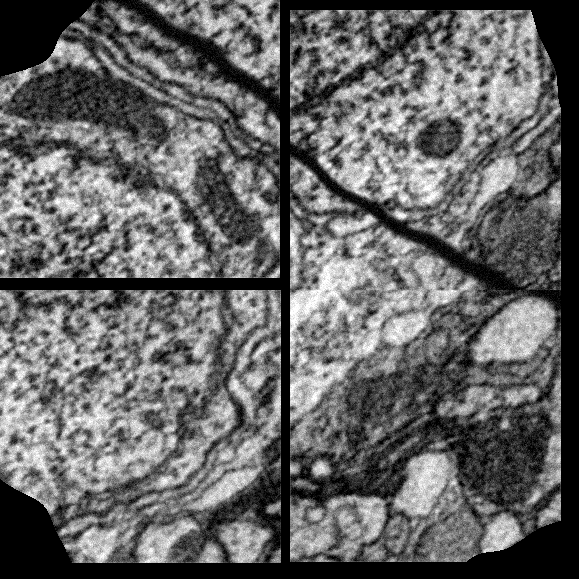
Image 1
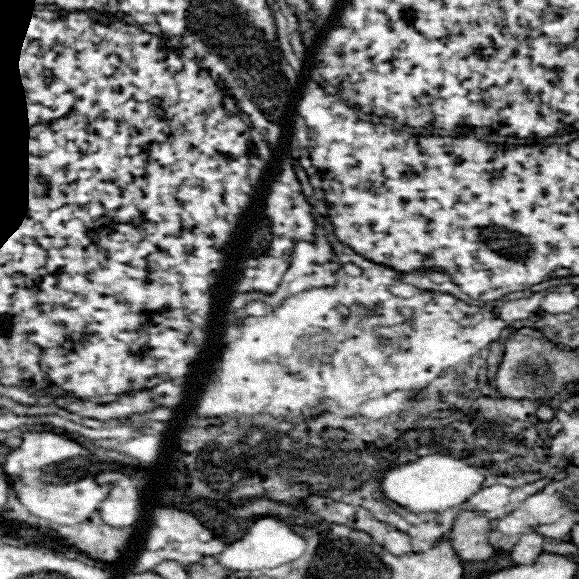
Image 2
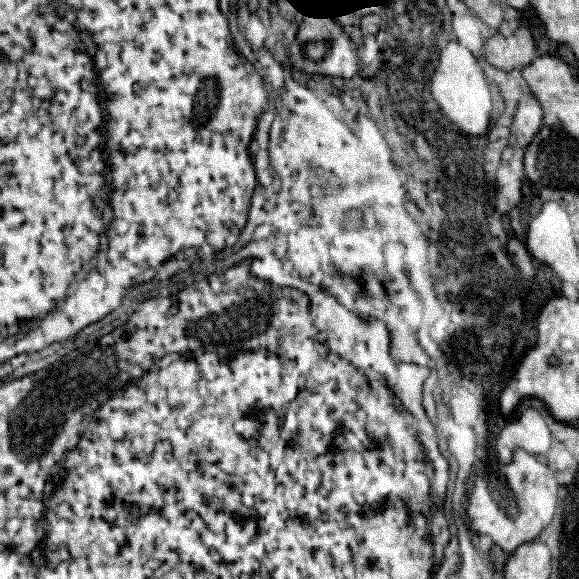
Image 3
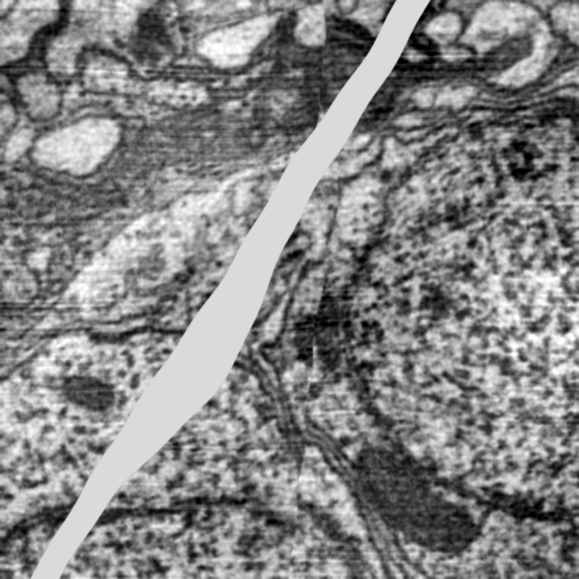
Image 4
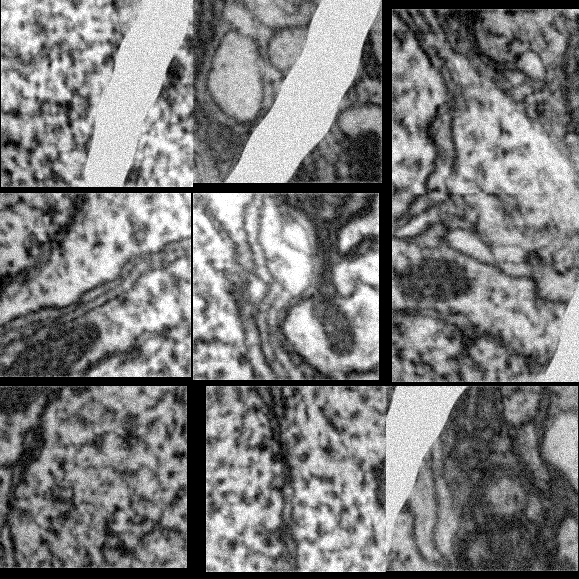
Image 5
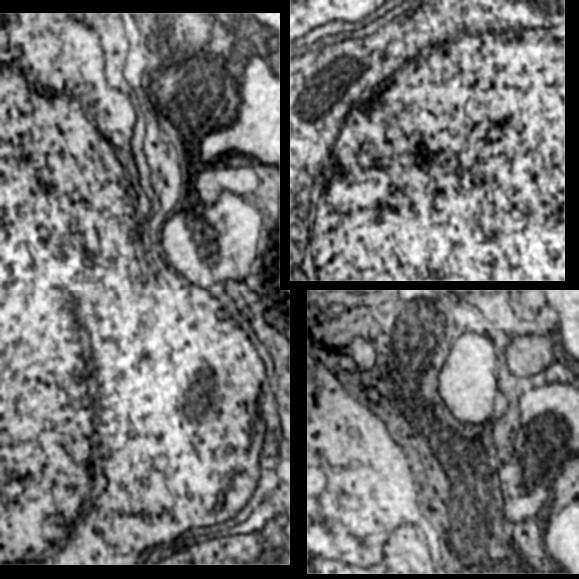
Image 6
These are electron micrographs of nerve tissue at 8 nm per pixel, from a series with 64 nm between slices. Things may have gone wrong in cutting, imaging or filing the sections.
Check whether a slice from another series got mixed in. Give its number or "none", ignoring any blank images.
none

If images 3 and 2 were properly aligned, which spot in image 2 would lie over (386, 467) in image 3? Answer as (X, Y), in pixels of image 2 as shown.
(106, 360)

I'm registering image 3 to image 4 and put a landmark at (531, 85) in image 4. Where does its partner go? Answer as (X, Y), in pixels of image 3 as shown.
(470, 521)

